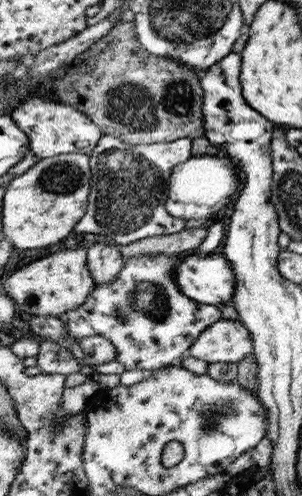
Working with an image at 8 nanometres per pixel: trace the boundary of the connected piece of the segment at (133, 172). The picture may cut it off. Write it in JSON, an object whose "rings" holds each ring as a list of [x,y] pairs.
{"rings":[[[105,135],[91,155],[94,177],[89,212],[76,227],[76,232],[104,235],[122,246],[186,230],[186,223],[176,221],[166,205],[172,170],[192,157],[190,145],[190,138],[136,145],[128,144],[120,137]]]}

